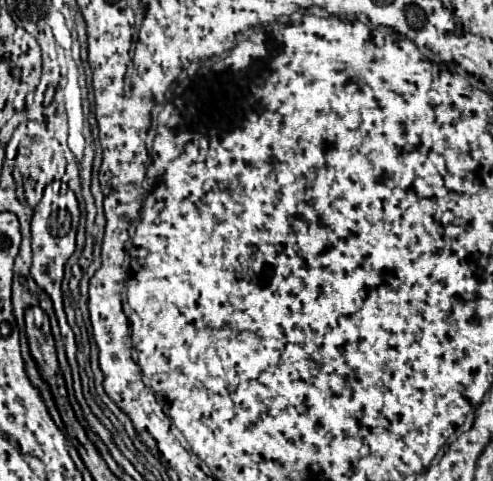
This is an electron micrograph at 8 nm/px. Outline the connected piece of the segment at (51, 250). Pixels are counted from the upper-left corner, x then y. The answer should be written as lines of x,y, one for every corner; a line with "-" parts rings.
52,182
46,186
44,196
42,196
40,204
36,206
36,212
34,212
34,218
32,218
32,254
34,254
34,262
32,262
30,274
36,280
36,284
52,298
54,310
56,310
56,316
58,316
58,324
60,324
60,332
64,332
64,338
66,338
66,356
68,356
68,360
76,360
76,342
74,342
72,328
66,322
60,284
62,284
62,278
64,278
64,266
66,266
68,258
76,250
76,234
81,212
73,192
72,214
68,214
68,210
62,210
62,208
66,209
66,202
64,202
66,198
62,194
64,194
62,186
56,186

